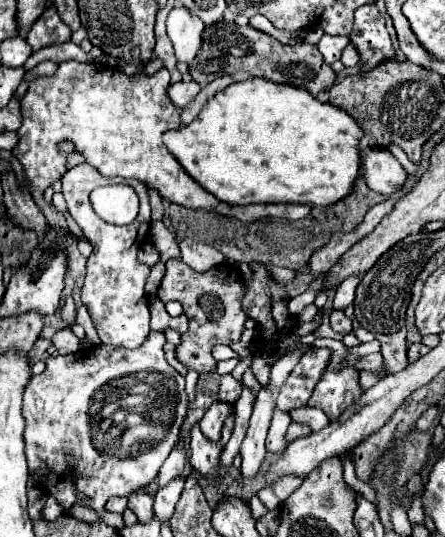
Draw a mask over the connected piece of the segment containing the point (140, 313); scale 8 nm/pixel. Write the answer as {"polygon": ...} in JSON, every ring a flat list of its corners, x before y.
{"polygon":[[82,163,62,175,62,195,68,205,68,211,84,231,84,237,94,245,92,255,86,259,86,277,84,277,84,287,80,287,80,299,88,307,94,329,102,343,138,347,142,345,142,339,146,339,146,333,150,333,150,311,144,295,144,283,150,273,150,267,138,263,138,257,136,257,142,241,150,233,150,201,148,201,148,191,144,183,140,183,138,179,120,177,118,183,128,183,132,189,138,189,140,213,130,225,124,225,124,227,110,225,94,213,88,199,92,189,108,183,112,181,100,175,88,163]]}

